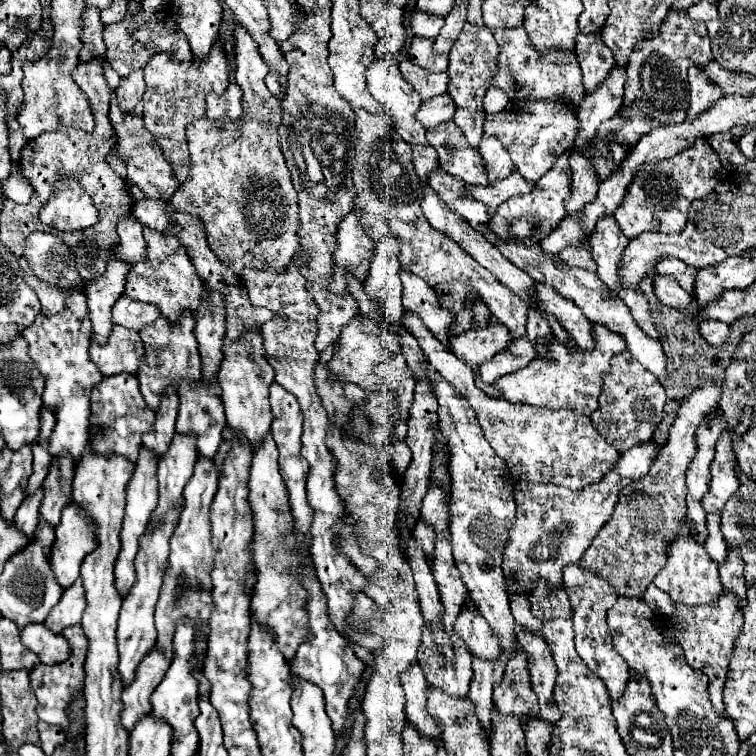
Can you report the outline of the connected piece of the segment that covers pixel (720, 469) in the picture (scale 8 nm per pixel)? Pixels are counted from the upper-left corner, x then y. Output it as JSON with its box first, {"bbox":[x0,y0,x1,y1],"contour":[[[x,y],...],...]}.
{"bbox":[702,408,752,514],"contour":[[[746,408],[740,424],[734,430],[726,430],[722,438],[716,444],[716,458],[710,466],[712,470],[712,480],[710,480],[710,490],[702,500],[702,506],[706,514],[720,514],[728,498],[738,490],[740,482],[736,478],[736,454],[732,450],[732,440],[740,434],[744,434],[752,426],[752,410]]]}

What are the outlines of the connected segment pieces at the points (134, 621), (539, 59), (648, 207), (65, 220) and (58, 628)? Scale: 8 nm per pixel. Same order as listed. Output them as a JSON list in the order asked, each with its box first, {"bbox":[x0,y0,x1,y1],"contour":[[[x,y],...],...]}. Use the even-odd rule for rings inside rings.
[{"bbox":[118,504,182,684],"contour":[[[178,504],[176,510],[170,510],[160,522],[156,522],[156,530],[144,532],[140,538],[140,552],[136,554],[136,582],[128,596],[122,600],[120,620],[118,620],[118,652],[120,652],[120,676],[122,684],[130,684],[134,680],[136,666],[146,656],[146,652],[156,644],[156,624],[154,624],[154,608],[158,602],[164,570],[168,568],[168,538],[172,536],[172,530],[176,528],[176,522],[180,518],[182,504]]]},{"bbox":[494,26,584,108],"contour":[[[524,26],[496,30],[494,38],[500,46],[498,74],[494,86],[504,90],[514,98],[542,98],[542,100],[564,100],[568,106],[576,108],[584,98],[584,86],[580,82],[580,64],[574,54],[560,54],[560,50],[548,50],[544,54],[536,52],[532,42],[528,42],[528,32]]]},{"bbox":[614,138,728,238],"contour":[[[700,138],[700,142],[694,142],[688,150],[676,154],[676,158],[666,158],[664,162],[646,162],[644,166],[636,168],[634,180],[628,184],[626,196],[614,212],[616,222],[626,238],[636,238],[642,232],[680,232],[686,226],[690,204],[710,194],[718,182],[724,182],[726,178],[728,172],[720,164],[718,154],[704,138]]]},{"bbox":[40,176,98,232],"contour":[[[62,176],[54,186],[52,198],[42,206],[40,219],[46,226],[54,226],[62,232],[82,230],[98,222],[98,212],[90,196],[80,188],[80,182],[72,176]],[[64,184],[64,190],[60,190]]]},{"bbox":[46,578,84,632],"contour":[[[78,578],[62,596],[60,604],[56,604],[52,608],[52,612],[48,614],[46,618],[46,626],[52,630],[52,632],[62,632],[64,628],[68,626],[74,626],[74,624],[80,624],[80,618],[82,618],[82,612],[84,612],[84,586],[82,586],[82,578]]]}]

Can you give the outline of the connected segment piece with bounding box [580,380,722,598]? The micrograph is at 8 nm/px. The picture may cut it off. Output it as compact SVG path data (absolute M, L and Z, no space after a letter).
M710 380L710 384L708 382L702 384L700 388L694 388L694 392L678 408L678 416L670 426L668 442L660 450L660 458L656 458L652 470L648 470L644 478L634 482L632 486L626 486L620 492L620 500L616 504L614 514L586 550L580 566L608 580L616 588L618 596L642 598L646 586L666 564L668 542L676 538L682 524L680 518L686 512L686 500L684 500L686 470L696 454L694 434L704 414L708 414L708 410L718 406L720 394L722 394L722 384L714 380Z

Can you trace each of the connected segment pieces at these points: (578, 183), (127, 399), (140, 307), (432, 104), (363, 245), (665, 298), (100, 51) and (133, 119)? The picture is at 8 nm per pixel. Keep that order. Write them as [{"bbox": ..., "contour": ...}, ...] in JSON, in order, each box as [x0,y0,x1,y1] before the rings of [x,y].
[{"bbox":[564,152,598,214],"contour":[[[580,152],[572,154],[570,166],[574,170],[572,196],[564,200],[564,210],[566,214],[580,214],[580,206],[586,206],[588,202],[596,200],[596,192],[598,192],[596,172],[592,170],[588,158],[584,158]]]},{"bbox":[92,374,154,462],"contour":[[[134,374],[106,376],[92,390],[92,424],[102,426],[102,432],[94,438],[94,450],[100,454],[122,454],[130,462],[136,462],[142,444],[142,434],[152,430],[154,410],[150,410],[140,394],[138,378]]]},{"bbox":[112,296,160,330],"contour":[[[122,296],[112,308],[112,322],[120,326],[128,326],[132,330],[140,330],[146,324],[152,324],[160,316],[156,306],[148,306],[146,302],[136,302],[128,296]]]},{"bbox":[416,94,456,128],"contour":[[[442,94],[442,96],[436,96],[436,98],[430,98],[430,100],[422,102],[416,118],[426,128],[432,128],[432,126],[438,126],[442,122],[452,120],[454,108],[456,106],[452,106],[452,98],[448,98],[448,94]]]},{"bbox":[330,212,376,294],"contour":[[[350,212],[338,226],[336,232],[338,248],[332,256],[334,260],[334,280],[330,290],[336,290],[336,294],[348,294],[348,282],[346,274],[354,274],[360,282],[368,278],[368,262],[372,258],[372,250],[376,250],[376,244],[366,236],[366,232],[360,226],[360,214]]]},{"bbox":[652,274,690,310],"contour":[[[656,274],[654,280],[652,280],[652,286],[654,286],[654,294],[656,298],[670,306],[670,308],[676,308],[676,310],[682,310],[688,306],[690,302],[690,294],[686,290],[682,290],[680,286],[676,286],[676,280],[674,278],[668,278],[664,274]]]},{"bbox":[80,10,106,62],"contour":[[[84,10],[84,30],[82,30],[82,50],[80,62],[90,62],[94,58],[104,58],[106,46],[102,42],[102,22],[100,10]]]},{"bbox":[116,114,180,200],"contour":[[[124,114],[124,122],[116,124],[116,134],[118,134],[116,152],[128,164],[128,178],[144,192],[148,200],[170,200],[180,186],[176,186],[176,178],[172,178],[172,166],[168,166],[168,160],[164,158],[160,146],[156,146],[152,134],[148,134],[148,130],[144,128],[142,116]]]}]

